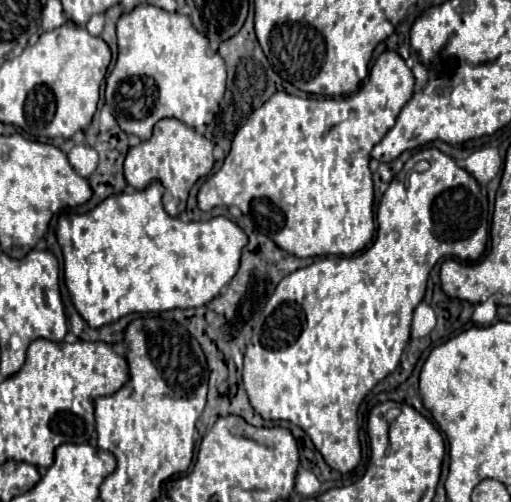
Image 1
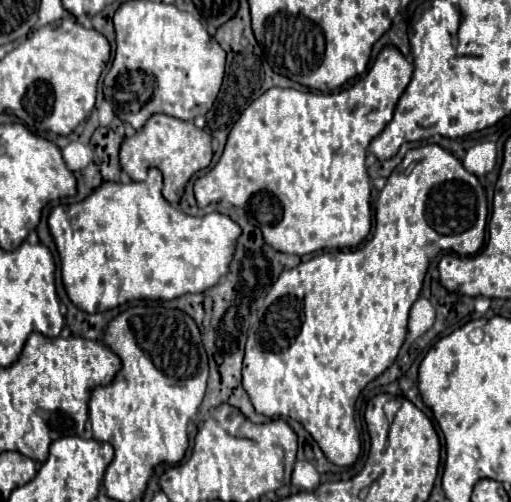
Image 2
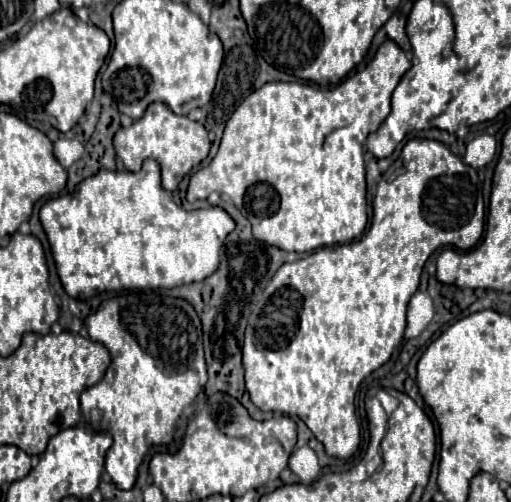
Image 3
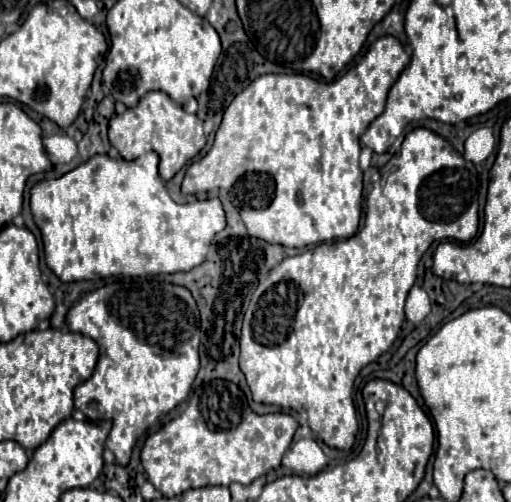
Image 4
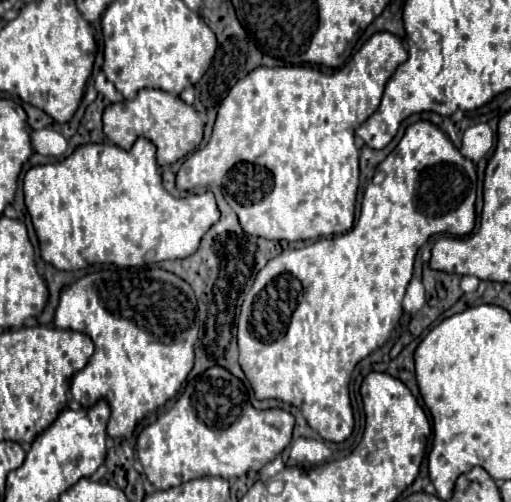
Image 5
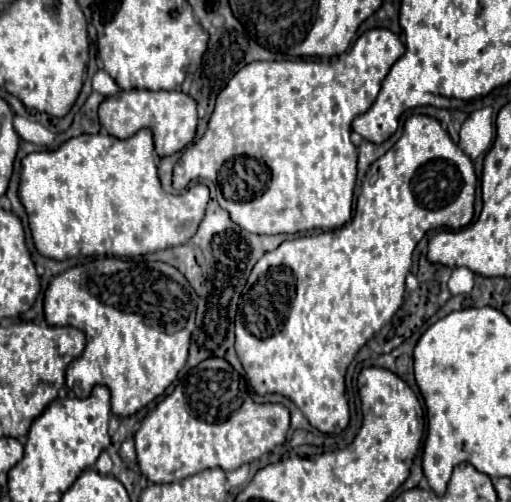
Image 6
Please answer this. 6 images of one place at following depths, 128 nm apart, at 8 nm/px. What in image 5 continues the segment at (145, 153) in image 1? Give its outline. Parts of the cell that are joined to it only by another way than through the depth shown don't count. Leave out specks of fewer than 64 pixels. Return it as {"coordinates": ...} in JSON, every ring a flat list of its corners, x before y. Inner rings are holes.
{"coordinates":[[154,88,140,90,134,100,120,100,116,104,110,104,104,110,102,120,104,120,106,138,124,150,132,148,132,144,140,136,152,140,154,146,158,148,158,164,162,168,174,164,176,160,192,152,200,144,202,128,204,128,204,122,200,120,194,106,186,104,180,96]]}

